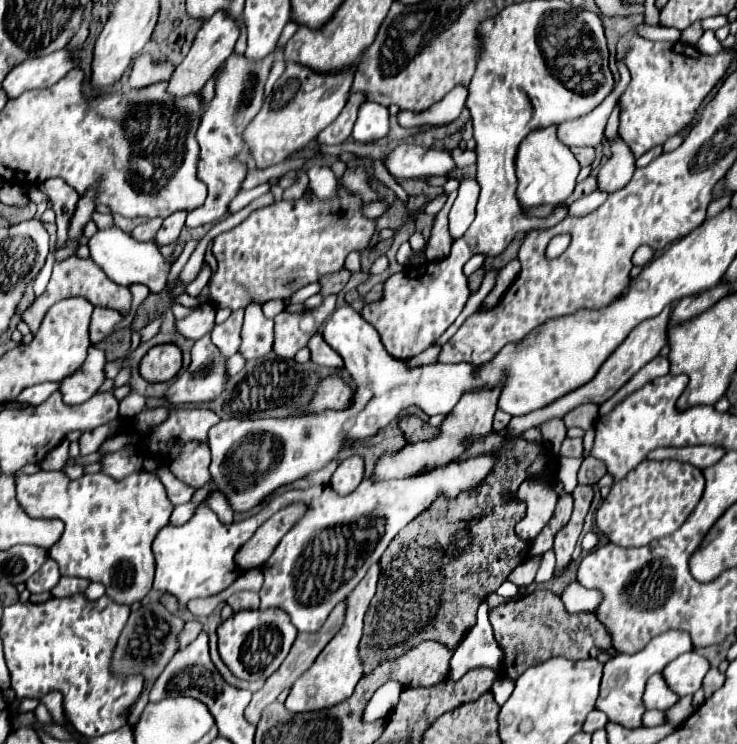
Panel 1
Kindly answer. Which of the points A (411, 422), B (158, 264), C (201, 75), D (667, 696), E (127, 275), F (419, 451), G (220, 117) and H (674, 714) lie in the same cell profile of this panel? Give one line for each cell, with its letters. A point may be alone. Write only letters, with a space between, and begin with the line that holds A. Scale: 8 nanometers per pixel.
A
B E
C
D
F
G
H

